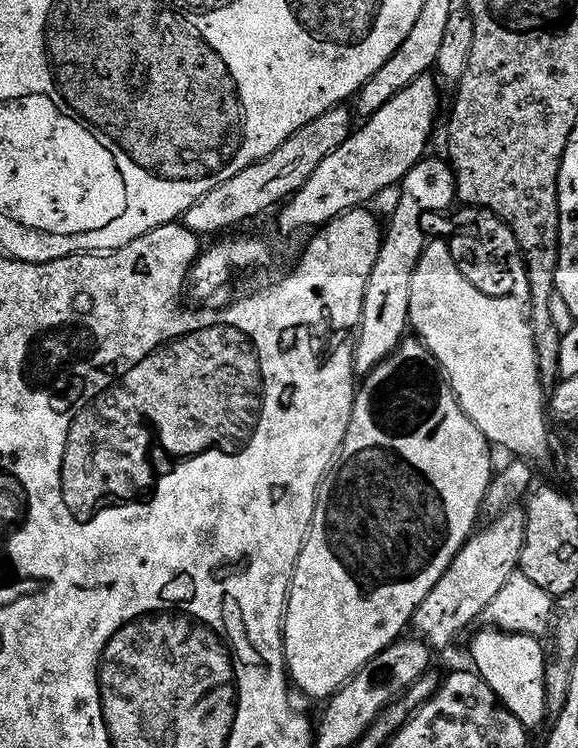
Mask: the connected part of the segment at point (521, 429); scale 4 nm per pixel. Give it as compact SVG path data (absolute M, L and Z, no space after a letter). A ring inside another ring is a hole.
M429 239L415 264L410 280L408 323L415 330L413 333L431 350L460 408L470 418L470 422L482 430L489 445L497 449L509 448L513 457L528 462L540 460L547 454L548 424L544 421L546 388L540 382L534 338L530 334L525 309L517 301L491 297L472 287L454 268L445 239Z

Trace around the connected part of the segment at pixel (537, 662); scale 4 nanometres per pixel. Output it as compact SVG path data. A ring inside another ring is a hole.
M485 627L472 640L474 671L494 690L496 697L522 722L525 729L533 730L543 722L548 712L542 674L543 643L535 635L500 631L499 628Z

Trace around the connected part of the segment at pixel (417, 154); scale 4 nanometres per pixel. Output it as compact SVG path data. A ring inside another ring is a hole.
M425 74L414 78L410 86L398 90L390 102L382 102L382 106L361 123L364 125L353 130L338 150L330 150L330 154L314 166L314 174L310 174L302 187L283 201L279 209L281 230L315 230L335 216L367 205L367 200L383 188L399 185L405 174L425 155L424 143L432 132L432 123L440 108L439 86L435 75Z

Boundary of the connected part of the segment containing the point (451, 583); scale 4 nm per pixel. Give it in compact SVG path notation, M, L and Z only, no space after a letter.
M509 506L499 514L491 517L492 521L483 528L477 527L472 535L465 540L463 546L456 551L454 558L446 566L446 570L442 570L442 574L438 578L438 582L434 582L434 586L430 586L430 590L426 594L426 598L422 598L420 605L414 610L410 624L422 637L429 649L444 648L467 624L474 620L479 621L486 610L486 606L491 599L498 594L498 590L502 589L506 578L514 571L517 571L520 562L520 551L524 545L524 514L523 507Z

